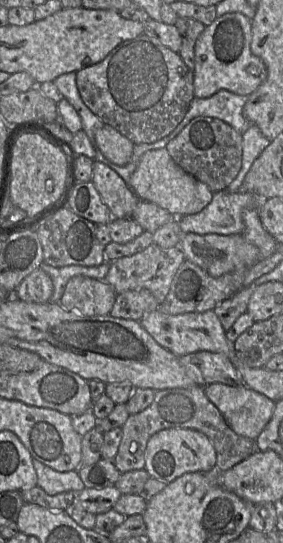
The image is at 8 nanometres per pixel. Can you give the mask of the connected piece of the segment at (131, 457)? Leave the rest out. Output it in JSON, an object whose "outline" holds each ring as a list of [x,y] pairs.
{"outline":[[[194,385],[187,388],[158,390],[153,402],[143,411],[130,414],[122,426],[122,438],[113,460],[120,473],[145,468],[145,450],[149,438],[168,428],[190,428],[204,433],[216,450],[216,468],[224,472],[256,450],[255,440],[238,435],[228,425],[219,409],[207,398],[205,386]]]}

